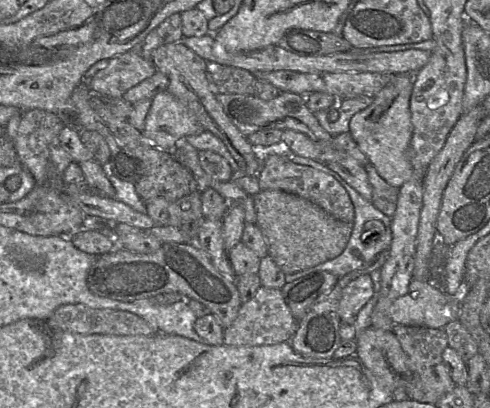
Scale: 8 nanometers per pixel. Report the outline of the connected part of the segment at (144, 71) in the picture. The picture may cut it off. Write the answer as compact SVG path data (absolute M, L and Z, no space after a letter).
M130 50L109 59L107 67L88 81L88 87L96 95L122 97L127 90L155 72L156 67L151 59L145 59Z

